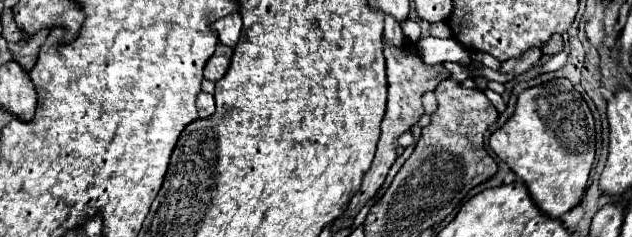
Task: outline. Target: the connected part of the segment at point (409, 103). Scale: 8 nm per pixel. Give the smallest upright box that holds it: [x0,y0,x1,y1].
[345,41,449,215]

